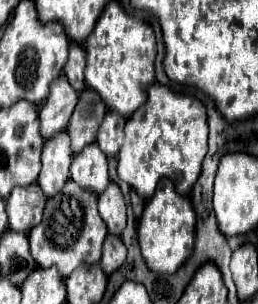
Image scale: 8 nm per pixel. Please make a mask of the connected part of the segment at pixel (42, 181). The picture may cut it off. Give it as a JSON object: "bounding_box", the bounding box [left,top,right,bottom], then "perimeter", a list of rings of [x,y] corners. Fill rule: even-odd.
{"bounding_box":[39,131,73,197],"perimeter":[[[59,131],[57,135],[45,141],[39,173],[39,187],[45,191],[45,197],[57,195],[57,191],[61,191],[61,187],[67,183],[71,159],[73,151],[67,131]]]}

